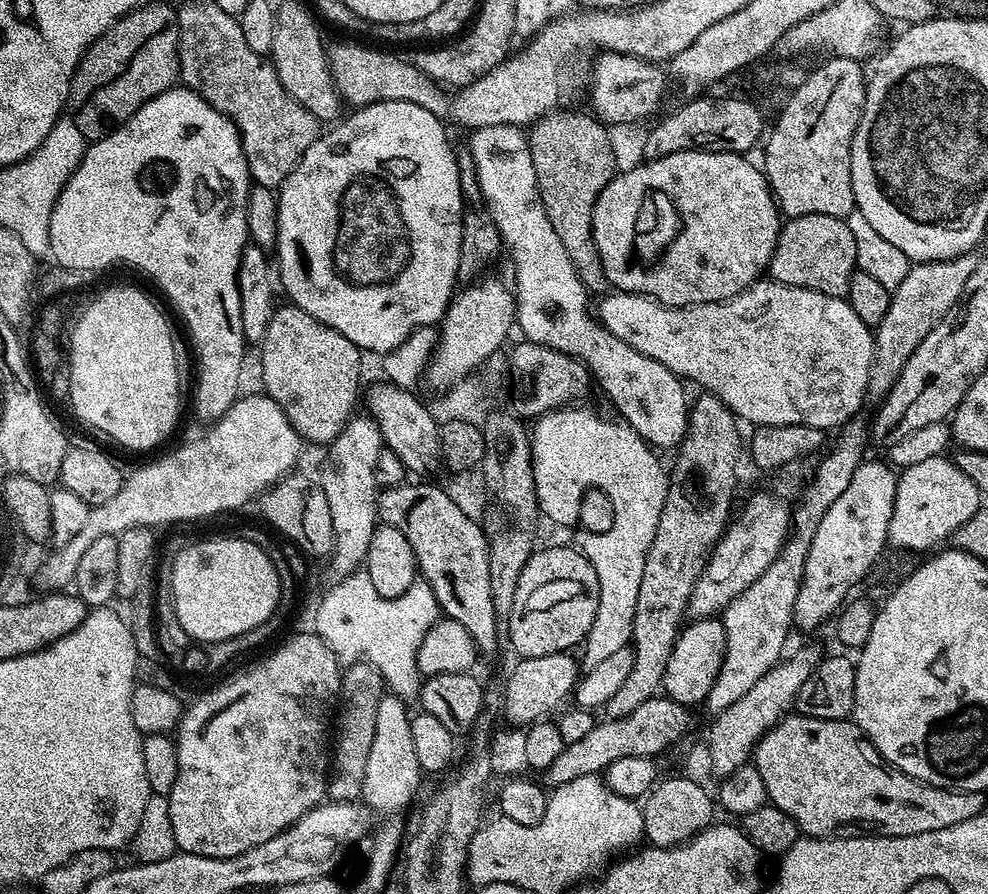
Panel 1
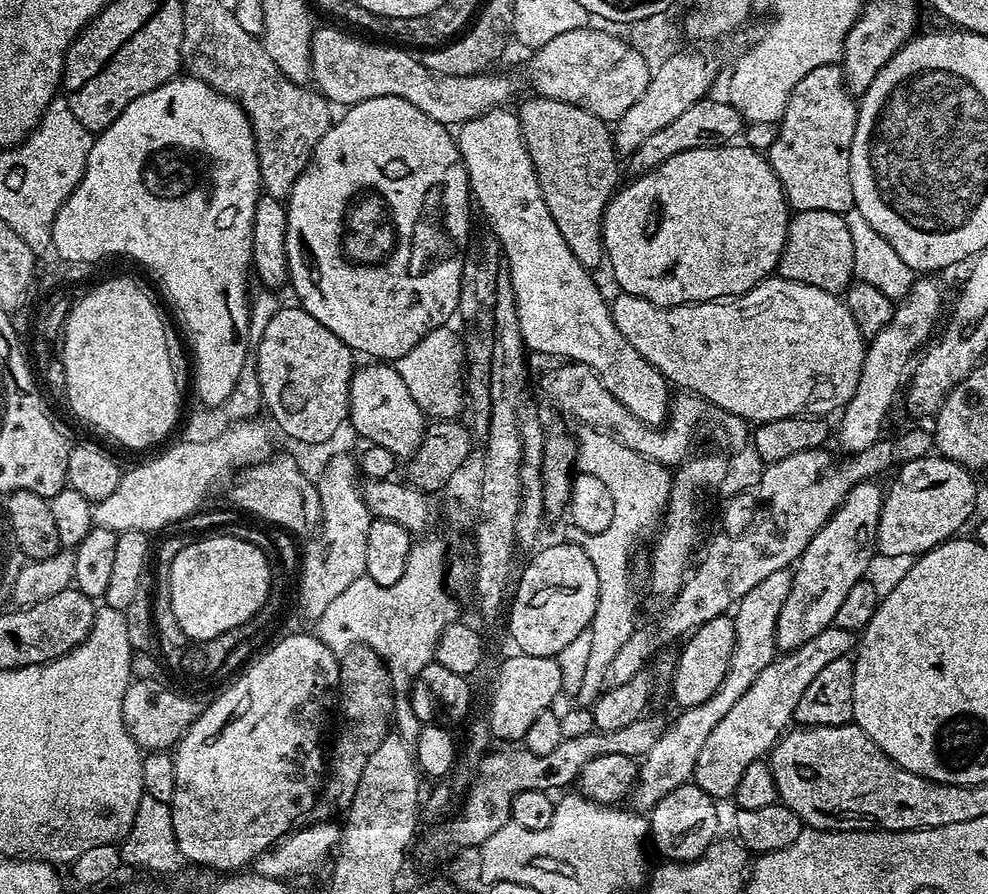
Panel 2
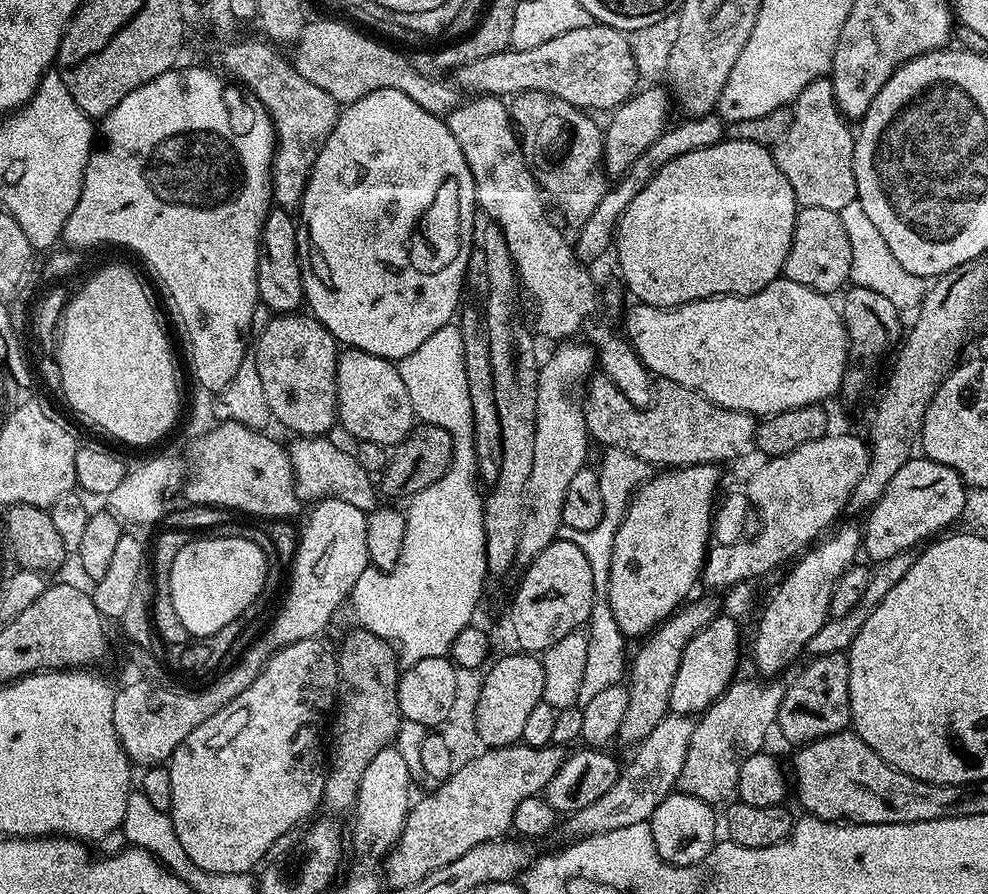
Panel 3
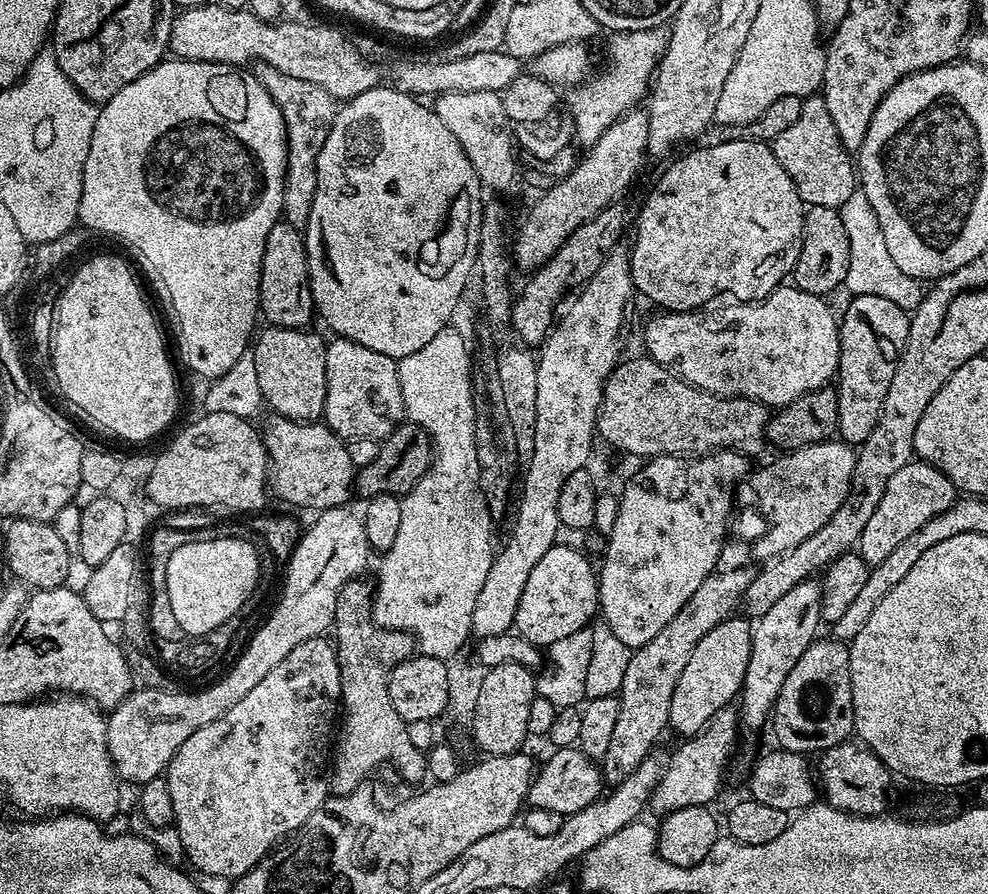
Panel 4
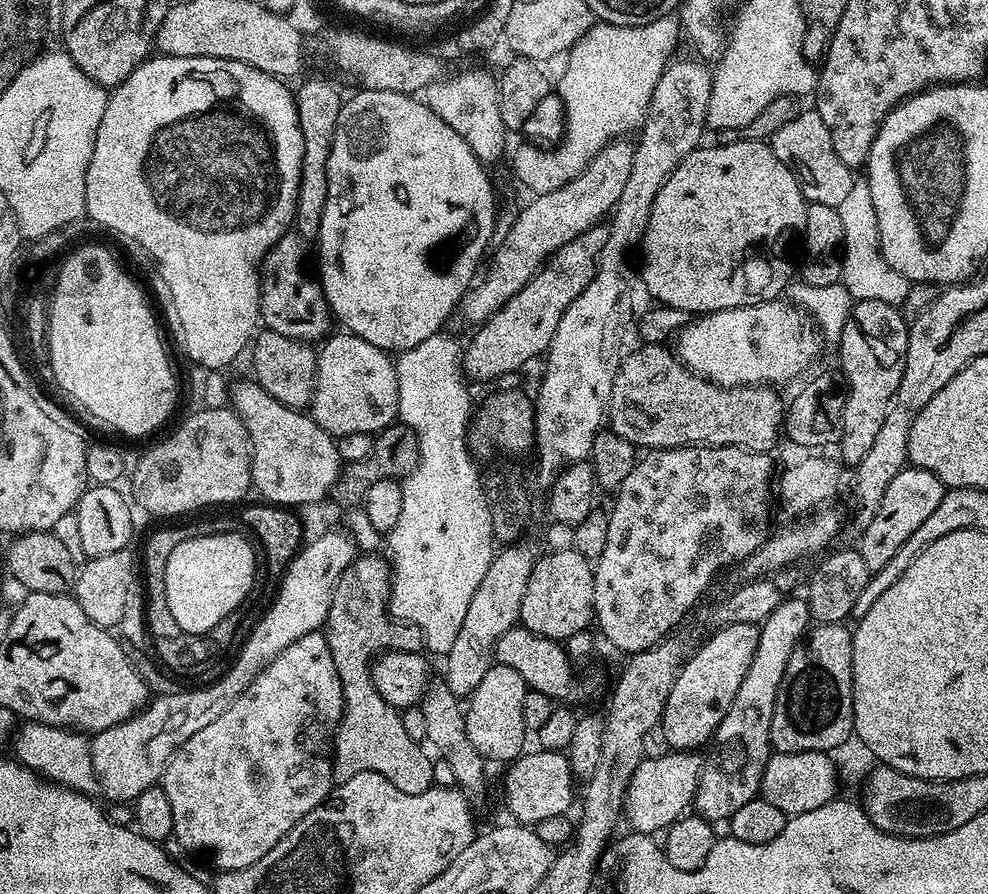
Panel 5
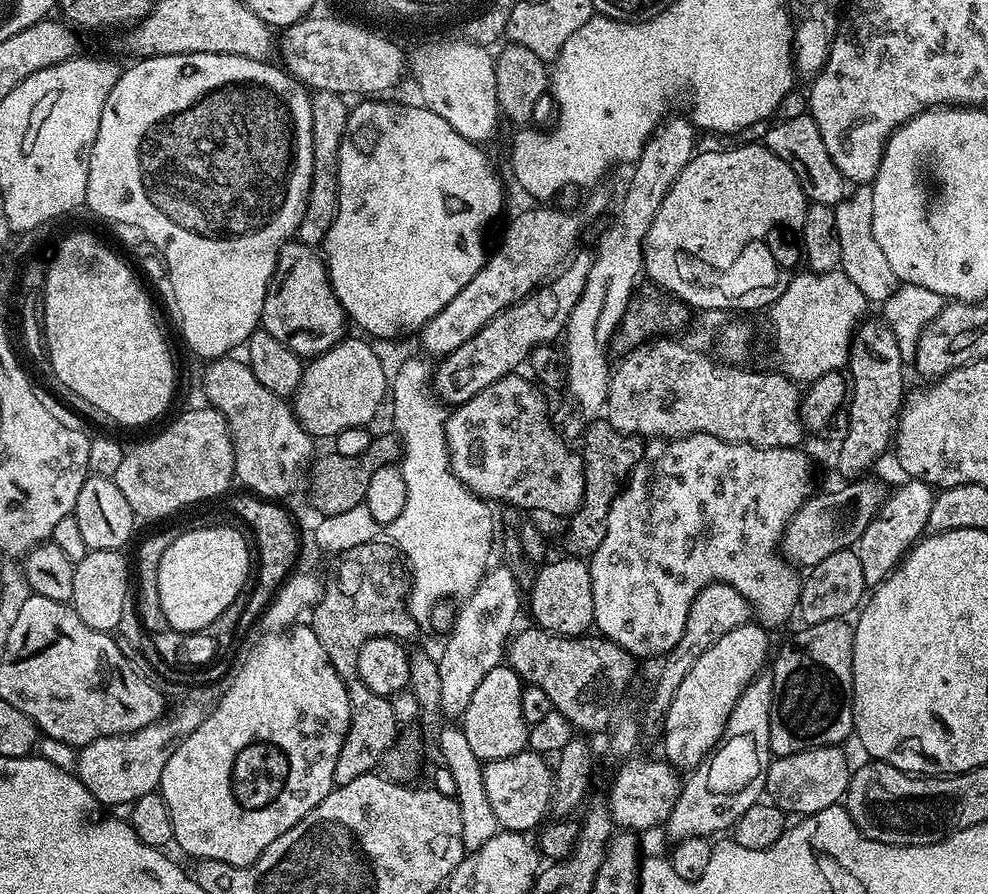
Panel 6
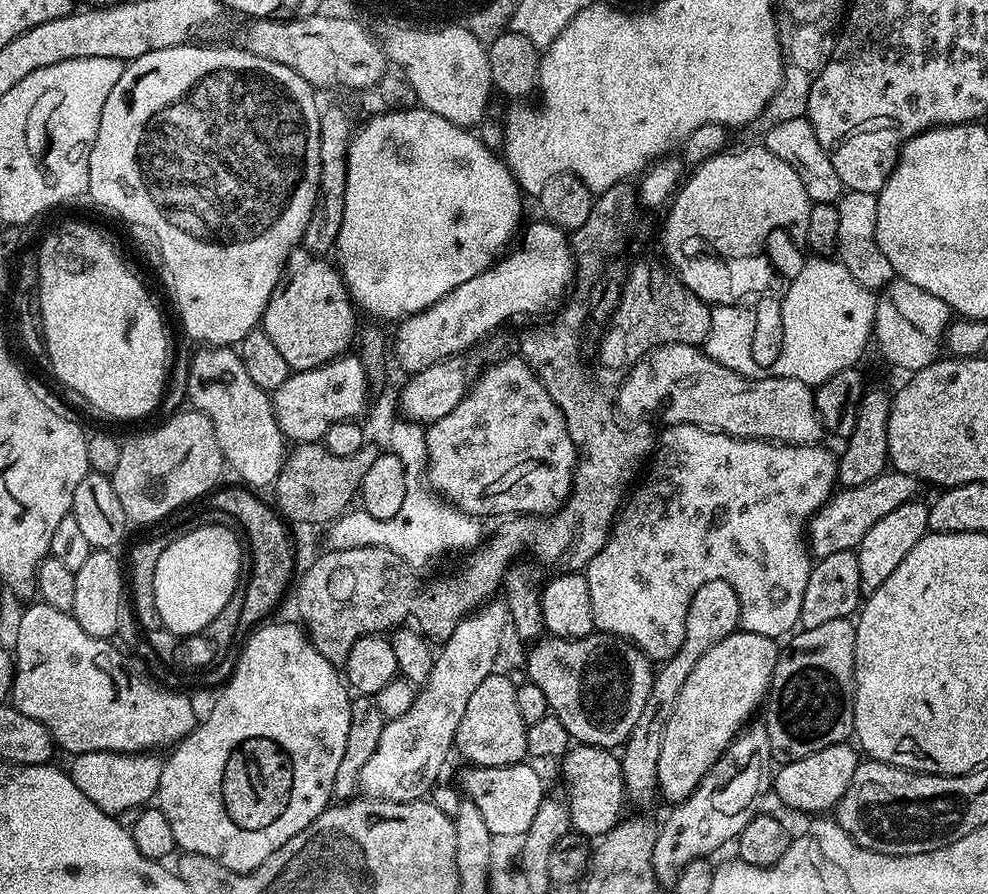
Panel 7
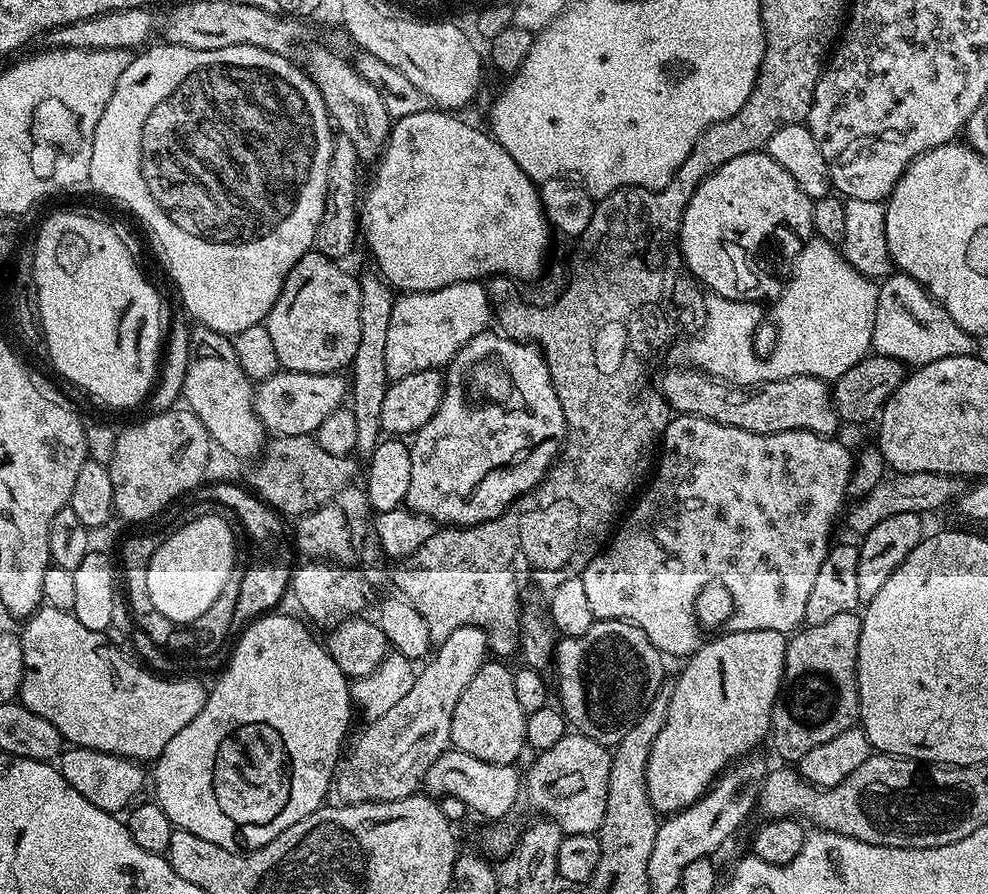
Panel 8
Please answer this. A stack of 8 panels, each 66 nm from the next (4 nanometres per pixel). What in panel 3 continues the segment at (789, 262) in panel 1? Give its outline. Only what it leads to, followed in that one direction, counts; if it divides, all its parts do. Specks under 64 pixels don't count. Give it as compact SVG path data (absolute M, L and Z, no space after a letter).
M818 206L800 208L796 213L790 254L786 254L783 279L798 282L798 286L810 286L810 290L815 292L839 293L850 281L850 266L850 238L846 236L840 214L834 210L822 210Z

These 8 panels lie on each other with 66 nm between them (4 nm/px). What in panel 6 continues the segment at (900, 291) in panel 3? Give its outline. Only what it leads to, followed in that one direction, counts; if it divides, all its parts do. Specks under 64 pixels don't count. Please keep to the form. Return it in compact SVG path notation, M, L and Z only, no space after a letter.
M871 185L853 187L842 202L834 206L834 210L842 251L841 271L860 288L867 301L883 303L899 287L900 281L891 269L890 262L886 262L886 254L883 254L882 248L874 239L874 198Z

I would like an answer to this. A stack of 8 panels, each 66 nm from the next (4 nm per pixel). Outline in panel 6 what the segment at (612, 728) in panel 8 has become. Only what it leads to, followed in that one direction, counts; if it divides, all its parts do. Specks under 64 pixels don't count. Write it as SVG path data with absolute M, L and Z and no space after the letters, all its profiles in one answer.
M535 626L522 628L511 637L506 649L507 667L513 668L524 684L539 686L550 697L553 709L562 713L573 729L607 733L617 715L616 707L636 676L634 657L599 634L555 636Z

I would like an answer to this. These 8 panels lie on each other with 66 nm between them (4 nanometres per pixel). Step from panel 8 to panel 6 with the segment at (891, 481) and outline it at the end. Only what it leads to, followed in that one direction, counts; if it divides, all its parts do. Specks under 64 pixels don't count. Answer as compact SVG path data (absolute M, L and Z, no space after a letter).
M857 478L841 483L841 488L833 492L813 494L804 501L804 505L790 518L780 540L780 552L793 566L807 570L813 568L822 558L834 554L843 548L852 548L876 517L876 512L884 504L886 488L873 478Z

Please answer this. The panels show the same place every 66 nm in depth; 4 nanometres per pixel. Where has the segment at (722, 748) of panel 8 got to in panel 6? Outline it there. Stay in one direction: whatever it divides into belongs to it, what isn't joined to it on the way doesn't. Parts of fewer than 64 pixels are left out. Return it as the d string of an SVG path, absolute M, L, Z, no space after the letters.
M756 622L743 624L740 628L730 630L714 646L694 662L690 674L678 686L674 702L662 725L664 736L663 759L677 770L691 770L707 760L710 753L720 743L726 722L746 686L759 676L765 667L764 659L768 656L769 629Z

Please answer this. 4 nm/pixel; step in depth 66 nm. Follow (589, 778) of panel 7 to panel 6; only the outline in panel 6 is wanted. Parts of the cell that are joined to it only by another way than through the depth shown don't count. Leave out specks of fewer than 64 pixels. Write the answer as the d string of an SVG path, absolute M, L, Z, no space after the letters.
M628 758L616 772L616 781L612 784L610 811L613 825L624 830L643 834L647 828L663 825L670 818L674 804L678 802L682 787L682 776L667 760L636 760Z

